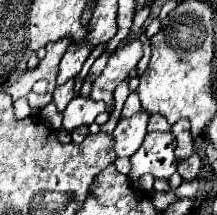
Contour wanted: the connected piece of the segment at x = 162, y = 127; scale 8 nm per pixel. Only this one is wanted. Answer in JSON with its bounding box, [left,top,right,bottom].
[147,113,171,131]

